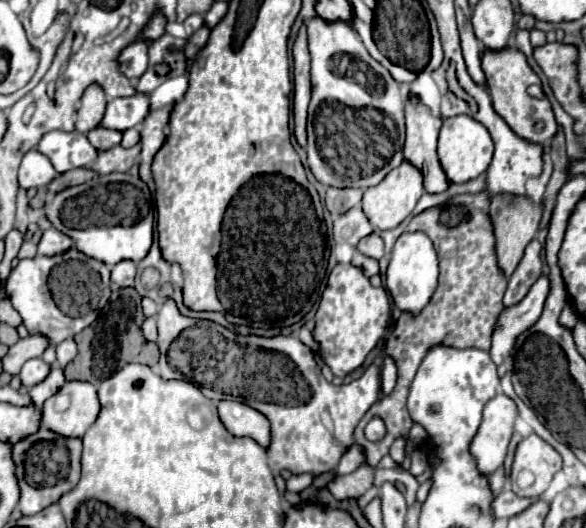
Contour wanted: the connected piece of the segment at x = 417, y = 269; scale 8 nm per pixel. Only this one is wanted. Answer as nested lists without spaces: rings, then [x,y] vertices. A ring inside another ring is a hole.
[[[423,231],[403,233],[393,245],[393,253],[391,253],[391,261],[385,277],[385,287],[391,293],[393,303],[401,311],[419,313],[435,293],[437,277],[439,277],[439,263],[437,263],[437,253],[431,239]]]

